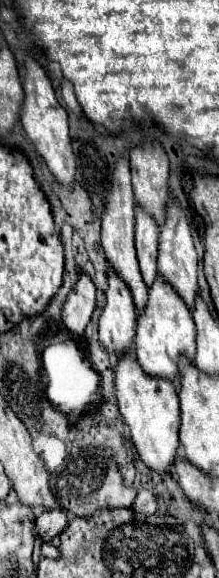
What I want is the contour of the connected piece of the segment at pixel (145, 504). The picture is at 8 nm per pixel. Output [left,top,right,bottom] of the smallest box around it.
[132,489,156,517]

